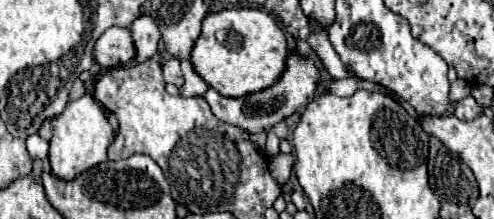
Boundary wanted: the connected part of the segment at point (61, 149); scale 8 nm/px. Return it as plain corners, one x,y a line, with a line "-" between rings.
82,95
76,101
68,101
68,107
52,119
52,139
50,139
50,165
52,173
60,179
74,179
82,171
108,159
106,151
112,143
112,125
106,119
102,105
92,95

